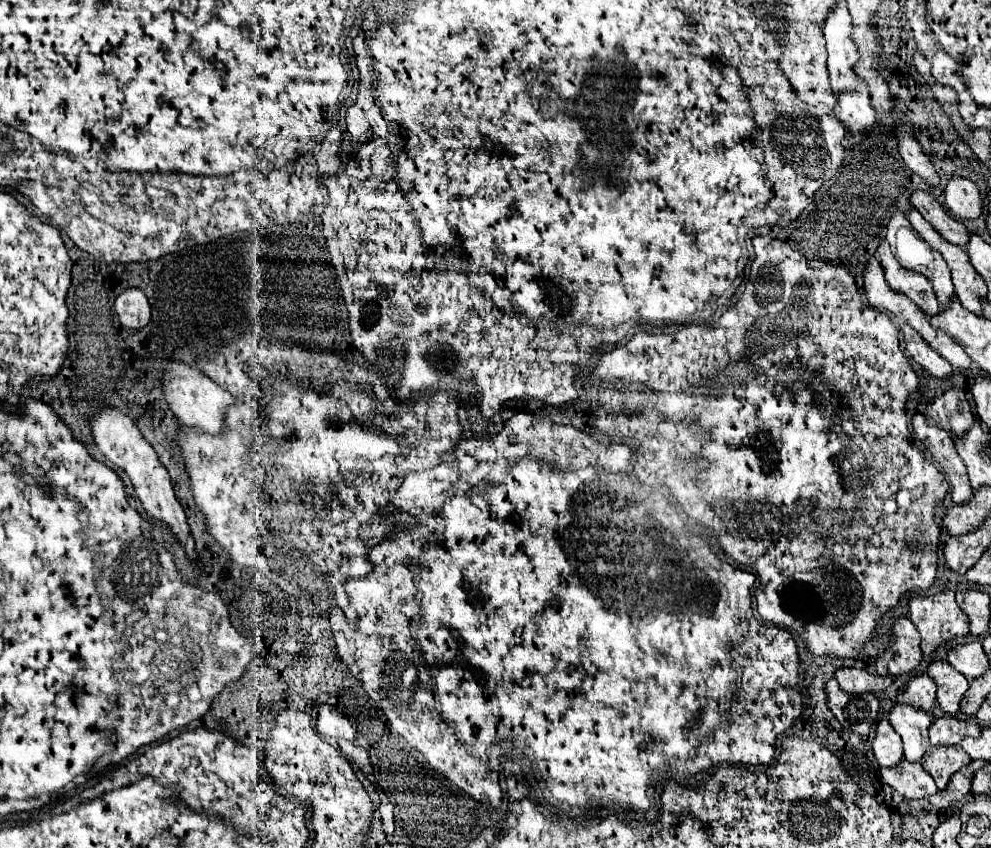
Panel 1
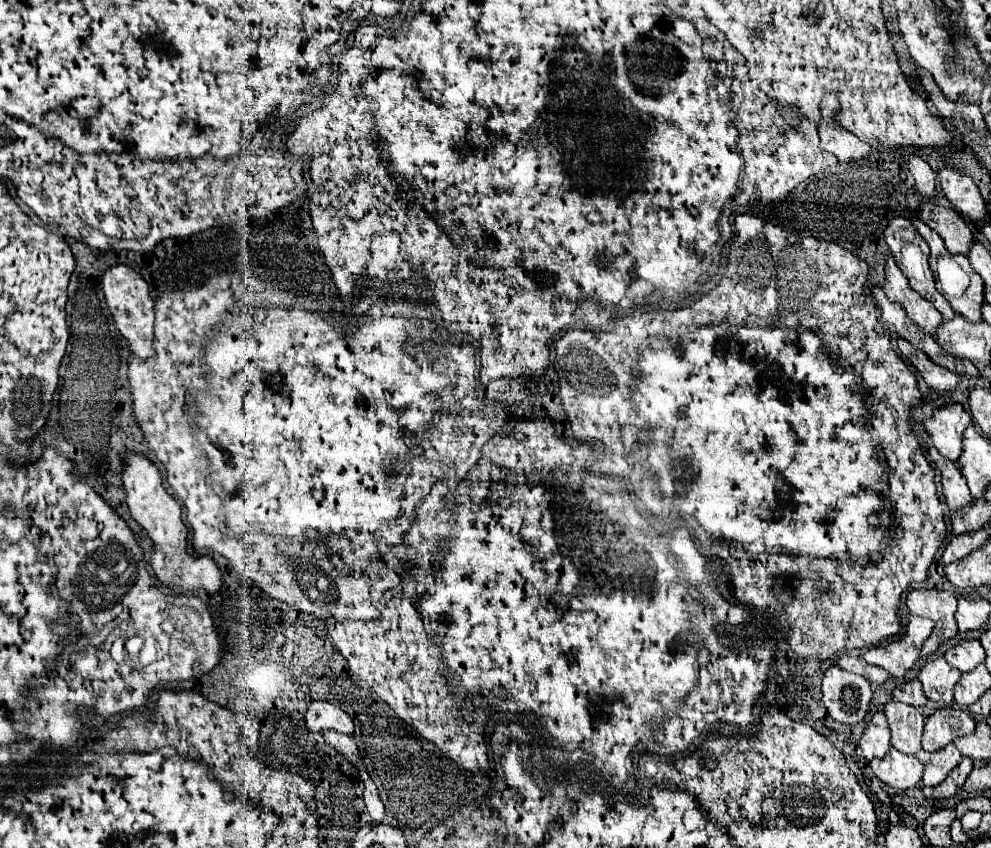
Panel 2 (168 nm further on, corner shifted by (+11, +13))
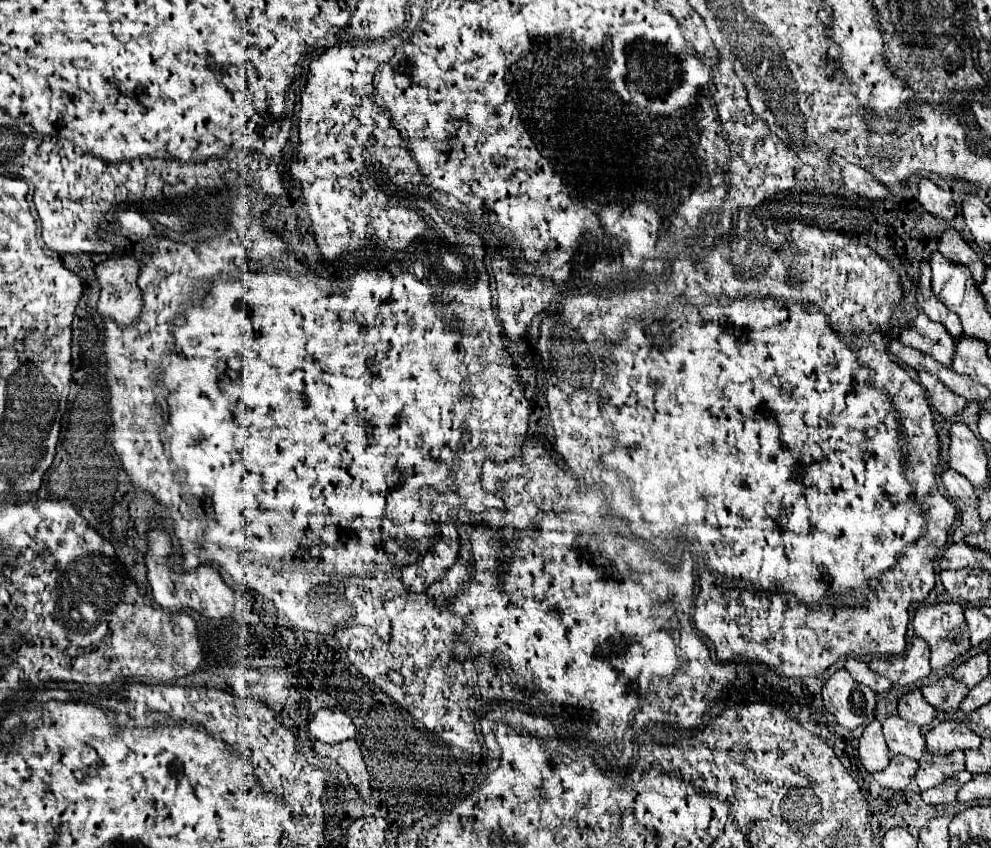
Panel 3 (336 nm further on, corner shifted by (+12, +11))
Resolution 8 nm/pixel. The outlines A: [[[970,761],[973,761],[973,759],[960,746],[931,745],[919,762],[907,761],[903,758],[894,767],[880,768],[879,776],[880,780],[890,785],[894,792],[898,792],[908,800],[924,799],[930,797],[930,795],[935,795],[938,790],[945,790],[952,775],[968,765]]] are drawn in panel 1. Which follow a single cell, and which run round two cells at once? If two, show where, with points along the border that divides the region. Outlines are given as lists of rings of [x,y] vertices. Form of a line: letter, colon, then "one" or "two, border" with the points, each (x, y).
A: two, border (920, 762), (920, 765), (933, 778), (938, 789)

